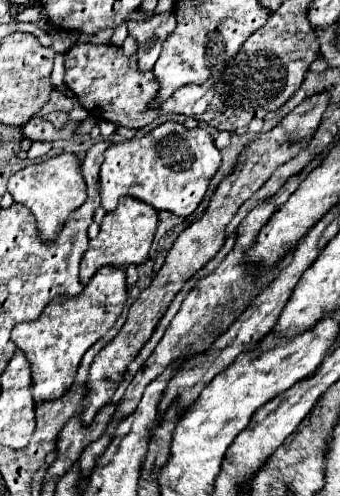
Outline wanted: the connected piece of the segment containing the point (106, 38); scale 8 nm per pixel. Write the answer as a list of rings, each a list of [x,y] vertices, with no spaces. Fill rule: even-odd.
[[[107,28],[99,31],[95,35],[81,34],[81,37],[77,37],[75,45],[77,45],[77,43],[86,43],[86,42],[93,43],[94,45],[110,44],[113,32],[114,32],[113,29]]]

